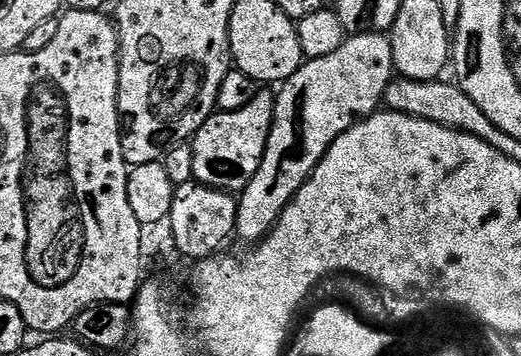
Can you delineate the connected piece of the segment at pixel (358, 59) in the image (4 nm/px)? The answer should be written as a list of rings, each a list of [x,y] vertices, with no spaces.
[[[388,33],[354,34],[346,37],[345,43],[336,52],[331,52],[331,56],[302,61],[295,76],[288,78],[276,91],[273,123],[267,136],[267,148],[259,164],[259,172],[255,172],[247,188],[240,191],[237,198],[235,234],[238,239],[241,237],[248,244],[257,244],[273,231],[287,204],[297,195],[299,188],[303,188],[311,172],[315,172],[319,160],[323,160],[331,144],[335,144],[340,134],[347,132],[356,122],[370,118],[382,109],[385,93],[394,77],[393,44]]]

